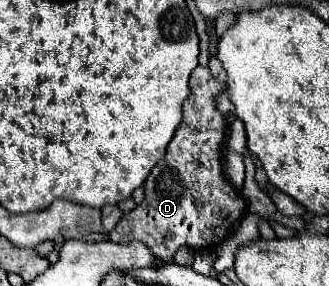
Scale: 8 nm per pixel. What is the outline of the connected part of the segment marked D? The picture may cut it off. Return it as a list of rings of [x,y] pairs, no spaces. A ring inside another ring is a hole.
[[[198,66],[190,76],[192,94],[184,102],[184,118],[166,148],[166,156],[156,164],[144,184],[144,202],[124,214],[110,234],[112,242],[144,242],[156,258],[172,262],[180,246],[208,248],[220,244],[244,210],[242,196],[224,180],[222,146],[226,118],[216,110],[216,98],[226,92],[226,84],[216,82],[208,68]]]

